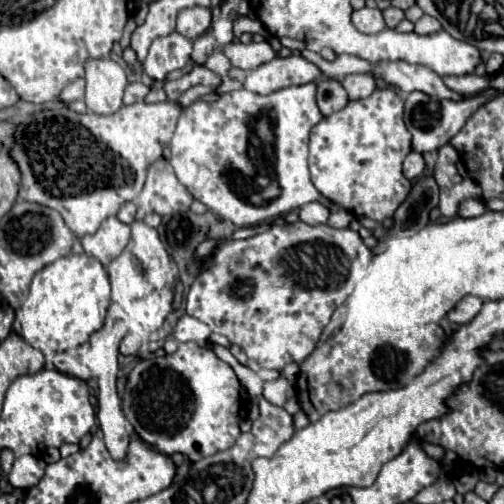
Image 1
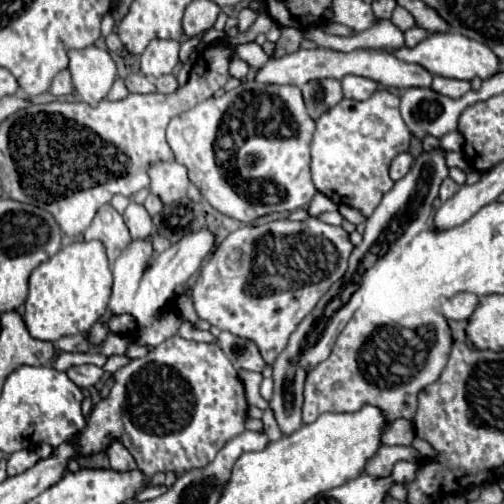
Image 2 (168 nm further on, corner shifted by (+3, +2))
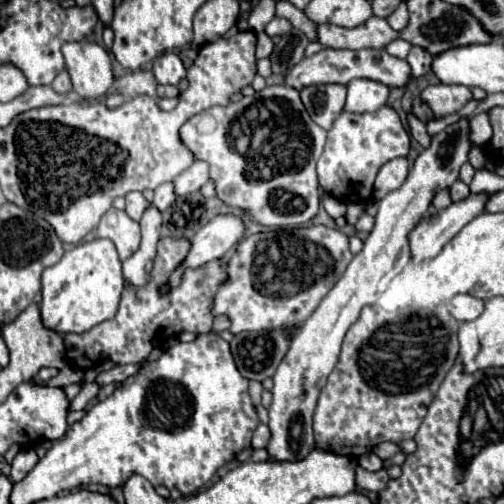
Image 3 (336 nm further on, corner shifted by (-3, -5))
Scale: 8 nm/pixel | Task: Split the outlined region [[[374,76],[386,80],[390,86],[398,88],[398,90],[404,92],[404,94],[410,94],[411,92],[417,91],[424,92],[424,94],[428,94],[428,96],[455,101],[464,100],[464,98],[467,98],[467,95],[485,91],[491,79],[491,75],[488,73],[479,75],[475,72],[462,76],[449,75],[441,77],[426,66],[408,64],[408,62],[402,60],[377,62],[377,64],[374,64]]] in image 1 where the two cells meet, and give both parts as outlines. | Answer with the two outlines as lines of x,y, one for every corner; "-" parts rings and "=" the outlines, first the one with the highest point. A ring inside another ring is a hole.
402,60
377,62
374,64
374,76
386,80
390,86
398,88
404,94
424,92
428,96
460,101
467,95
457,94
444,84
443,77
426,66
408,64
=
472,72
462,76
443,76
443,81
449,90
454,90
457,94
471,95
479,93
487,89
491,75
484,73
483,75

